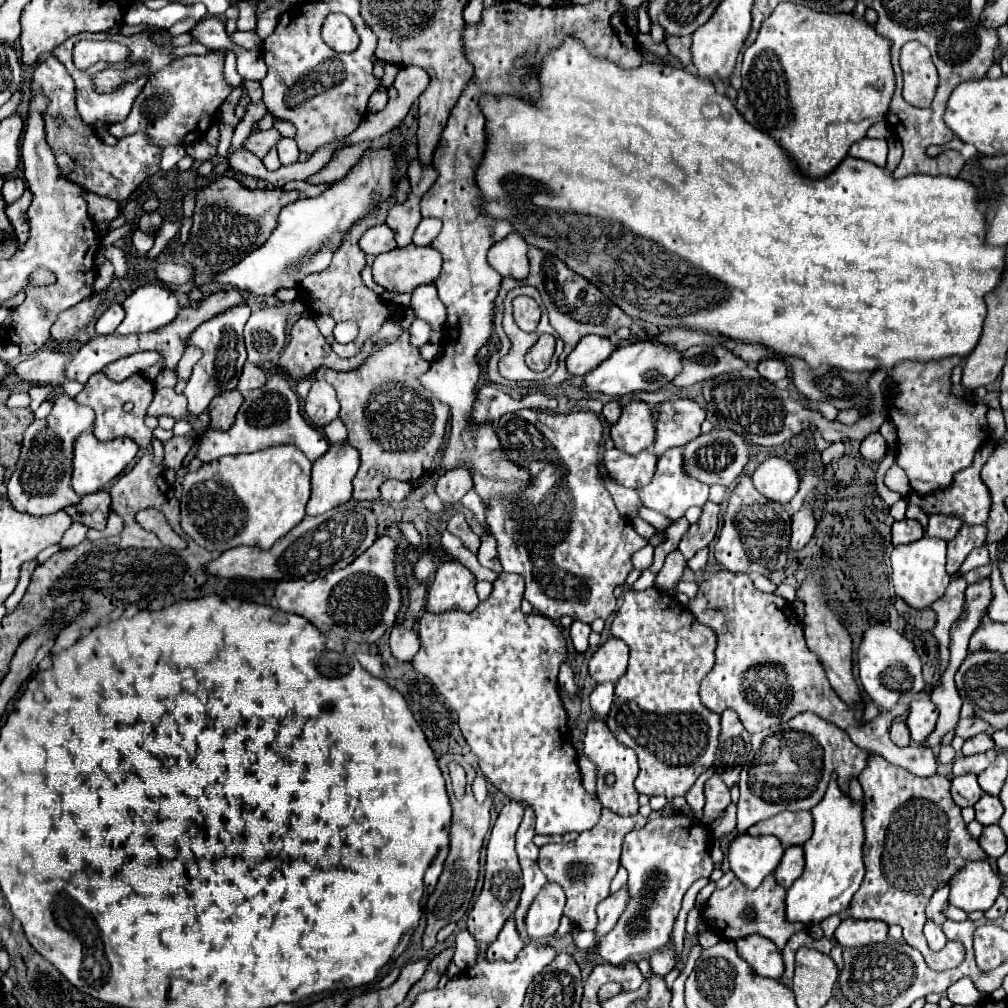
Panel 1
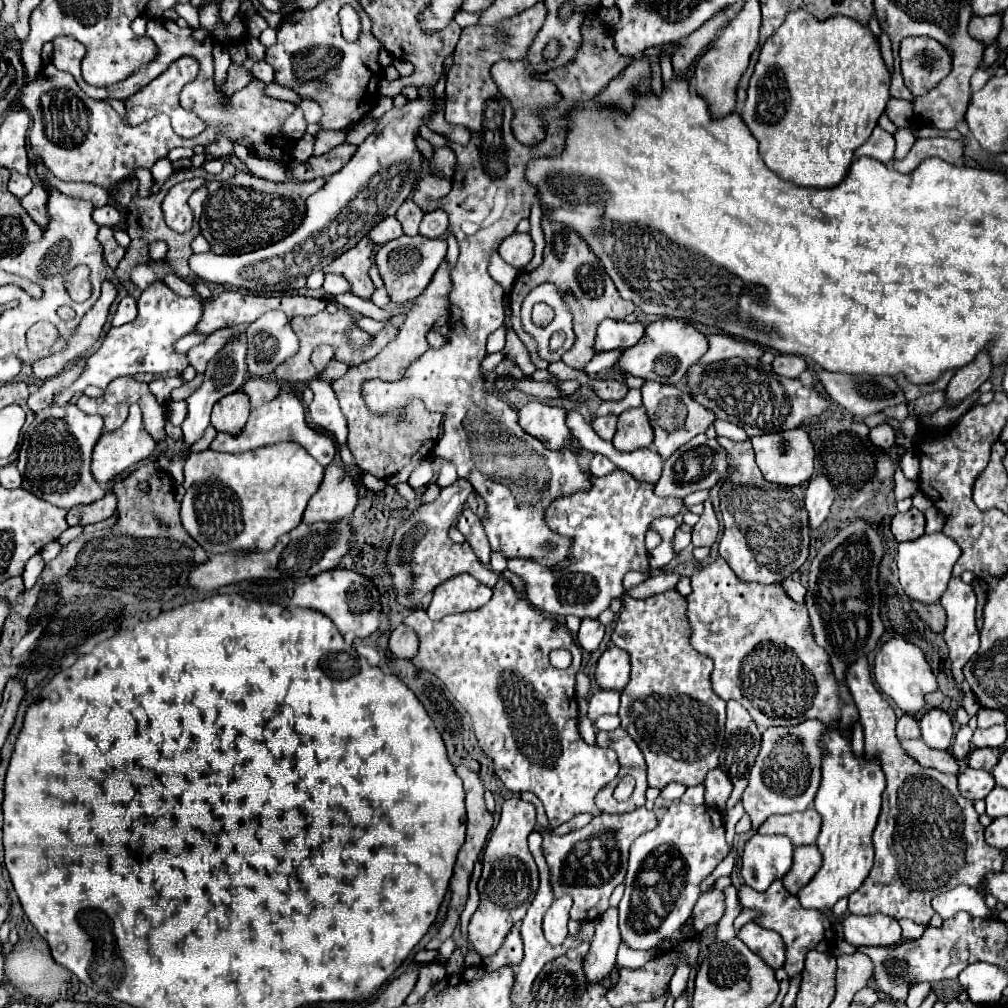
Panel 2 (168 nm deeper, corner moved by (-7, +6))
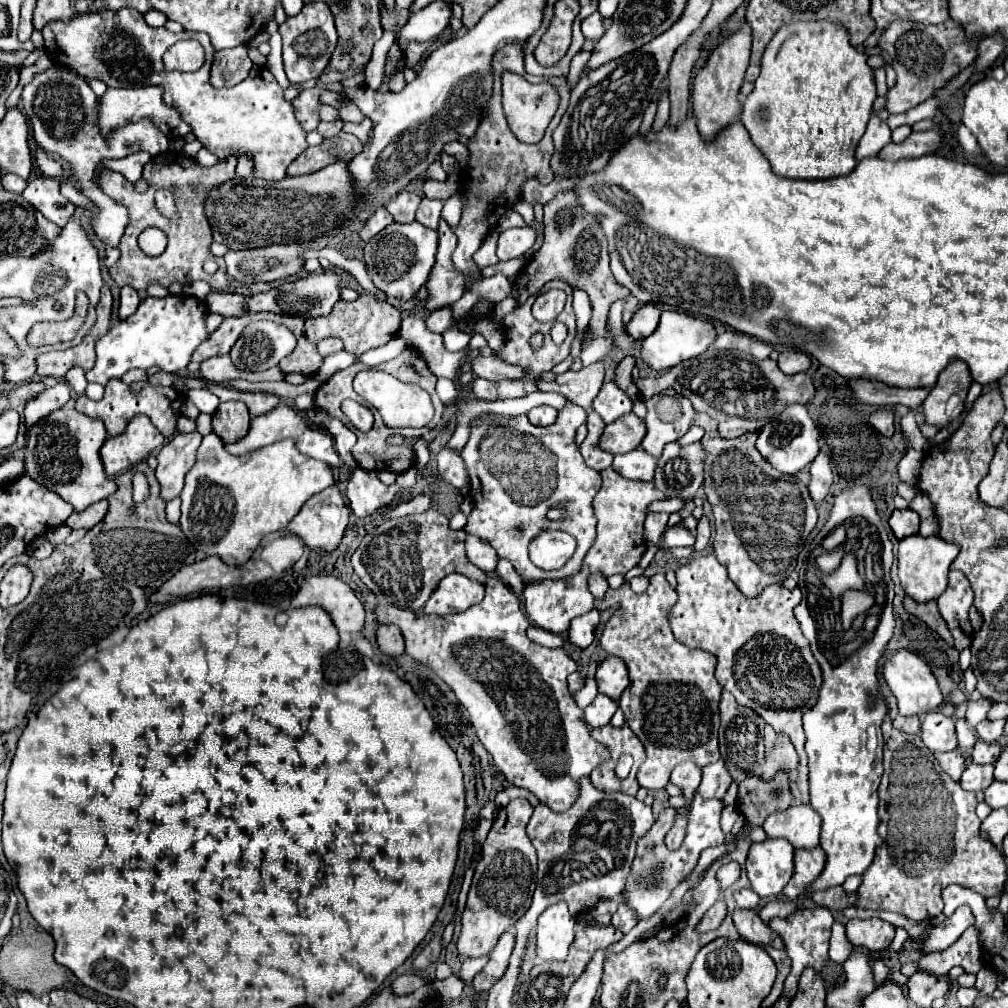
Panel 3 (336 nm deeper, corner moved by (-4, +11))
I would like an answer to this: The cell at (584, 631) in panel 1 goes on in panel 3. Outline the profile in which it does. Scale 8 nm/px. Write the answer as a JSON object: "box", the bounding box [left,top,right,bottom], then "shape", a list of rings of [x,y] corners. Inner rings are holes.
{"box":[568,610,600,648],"shape":[[[590,610],[584,616],[578,616],[572,620],[570,630],[568,630],[568,642],[572,642],[578,648],[588,648],[594,640],[594,630],[600,622],[600,612]]]}

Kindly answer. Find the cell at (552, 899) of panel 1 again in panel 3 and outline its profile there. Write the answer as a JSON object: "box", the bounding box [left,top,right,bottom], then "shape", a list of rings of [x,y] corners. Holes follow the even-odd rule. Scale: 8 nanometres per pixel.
{"box":[536,902,576,960],"shape":[[[566,902],[546,908],[536,926],[536,948],[542,960],[564,960],[574,940],[576,920],[570,916]]]}

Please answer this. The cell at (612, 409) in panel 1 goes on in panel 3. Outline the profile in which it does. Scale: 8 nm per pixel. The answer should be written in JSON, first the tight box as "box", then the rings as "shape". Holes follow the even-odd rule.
{"box":[614,356,642,402],"shape":[[[624,356],[624,360],[622,360],[622,362],[618,364],[618,368],[616,368],[616,378],[614,378],[614,382],[630,396],[632,402],[642,400],[638,388],[632,384],[632,378],[630,378],[630,372],[632,372],[634,364],[636,364],[636,360],[634,360],[632,356]]]}

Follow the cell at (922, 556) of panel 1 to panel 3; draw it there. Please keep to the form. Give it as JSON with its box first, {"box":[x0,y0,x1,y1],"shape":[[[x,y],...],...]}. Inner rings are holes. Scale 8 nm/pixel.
{"box":[898,534,960,602],"shape":[[[914,534],[904,538],[898,548],[898,576],[904,592],[918,602],[930,602],[938,598],[948,584],[948,570],[958,552],[960,552],[958,544],[950,544],[940,536]]]}

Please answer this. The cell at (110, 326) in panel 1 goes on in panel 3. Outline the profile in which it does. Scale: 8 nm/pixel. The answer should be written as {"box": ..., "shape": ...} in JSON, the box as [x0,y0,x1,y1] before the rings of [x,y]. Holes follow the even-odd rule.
{"box":[118,286,140,320],"shape":[[[124,286],[120,290],[120,306],[118,306],[118,318],[120,320],[126,320],[130,314],[136,312],[140,304],[140,296],[138,292],[132,288],[132,286]]]}

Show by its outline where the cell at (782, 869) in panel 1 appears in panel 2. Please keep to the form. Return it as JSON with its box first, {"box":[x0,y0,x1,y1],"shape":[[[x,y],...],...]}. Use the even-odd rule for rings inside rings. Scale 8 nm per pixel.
{"box":[783,845,823,895],"shape":[[[815,845],[795,847],[793,867],[787,873],[787,877],[783,879],[783,887],[791,895],[797,895],[797,891],[801,887],[805,887],[815,877],[815,873],[819,871],[821,863],[823,863],[823,857],[821,857],[821,853],[819,853],[819,849]]]}

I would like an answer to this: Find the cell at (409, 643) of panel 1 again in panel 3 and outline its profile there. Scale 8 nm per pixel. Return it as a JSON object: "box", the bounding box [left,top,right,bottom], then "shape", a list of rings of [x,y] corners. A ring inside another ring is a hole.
{"box":[376,624,404,656],"shape":[[[382,624],[378,628],[376,638],[378,638],[378,646],[380,646],[380,650],[384,654],[388,654],[388,656],[400,656],[400,654],[404,654],[404,636],[402,636],[402,632],[400,632],[398,626],[394,626],[394,624]]]}

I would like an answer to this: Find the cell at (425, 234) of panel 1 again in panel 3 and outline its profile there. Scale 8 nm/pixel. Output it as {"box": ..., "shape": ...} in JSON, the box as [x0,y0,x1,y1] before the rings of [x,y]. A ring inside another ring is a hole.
{"box":[416,198,444,230],"shape":[[[424,198],[424,200],[420,202],[420,206],[418,206],[416,220],[418,220],[422,226],[426,226],[426,228],[438,230],[442,206],[444,206],[442,200],[430,200],[430,198]]]}

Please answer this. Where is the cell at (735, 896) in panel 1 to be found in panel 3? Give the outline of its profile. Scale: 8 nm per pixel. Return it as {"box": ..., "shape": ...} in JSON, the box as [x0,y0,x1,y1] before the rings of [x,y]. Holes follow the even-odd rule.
{"box":[768,908,834,996],"shape":[[[806,908],[806,910],[796,910],[794,914],[790,914],[788,918],[772,918],[768,922],[768,926],[778,932],[786,944],[786,952],[792,960],[792,970],[784,982],[784,994],[786,996],[794,996],[796,988],[798,988],[798,980],[800,974],[806,966],[812,966],[814,970],[820,970],[826,962],[828,962],[828,940],[830,940],[830,926],[832,926],[834,918],[830,914],[828,908]]]}

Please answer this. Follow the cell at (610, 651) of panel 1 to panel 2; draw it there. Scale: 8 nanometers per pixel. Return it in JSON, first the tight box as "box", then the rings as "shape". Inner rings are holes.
{"box":[595,647,629,691],"shape":[[[609,647],[597,661],[595,681],[605,691],[621,691],[629,683],[629,655],[621,649]]]}

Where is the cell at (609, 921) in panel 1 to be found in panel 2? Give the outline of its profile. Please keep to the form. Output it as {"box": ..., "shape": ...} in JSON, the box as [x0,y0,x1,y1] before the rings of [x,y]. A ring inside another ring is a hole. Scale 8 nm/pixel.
{"box":[583,909,621,985],"shape":[[[607,909],[595,921],[595,935],[591,949],[583,961],[583,973],[587,985],[603,981],[615,967],[617,949],[621,943],[621,931],[617,927],[617,909]]]}

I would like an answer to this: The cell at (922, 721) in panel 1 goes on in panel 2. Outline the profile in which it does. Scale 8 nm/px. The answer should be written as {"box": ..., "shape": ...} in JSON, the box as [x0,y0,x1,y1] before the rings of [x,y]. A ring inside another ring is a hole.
{"box":[919,709,955,751],"shape":[[[941,709],[927,711],[923,715],[919,727],[921,727],[923,741],[931,749],[939,749],[939,751],[951,749],[955,731],[953,731],[953,721],[951,721],[951,717],[945,711],[941,711]]]}

